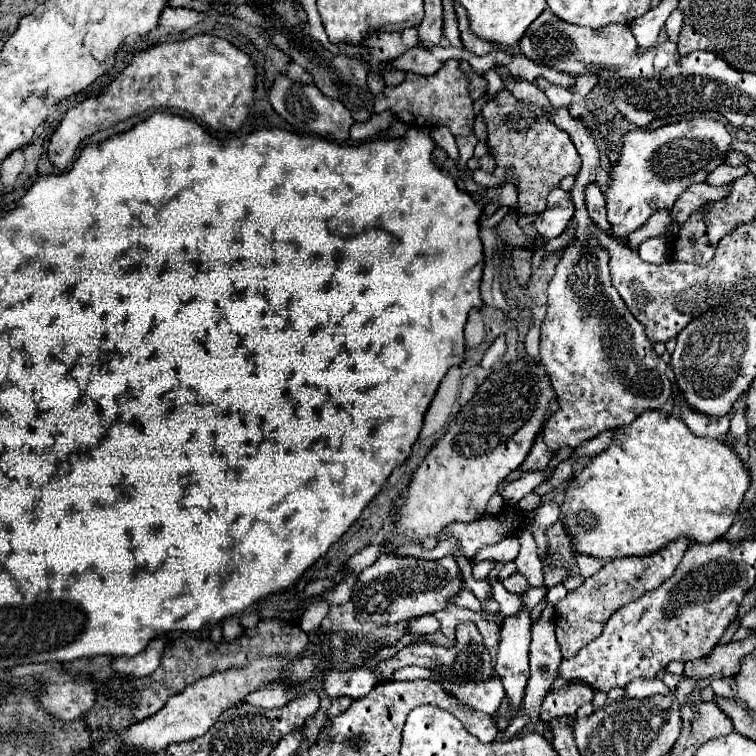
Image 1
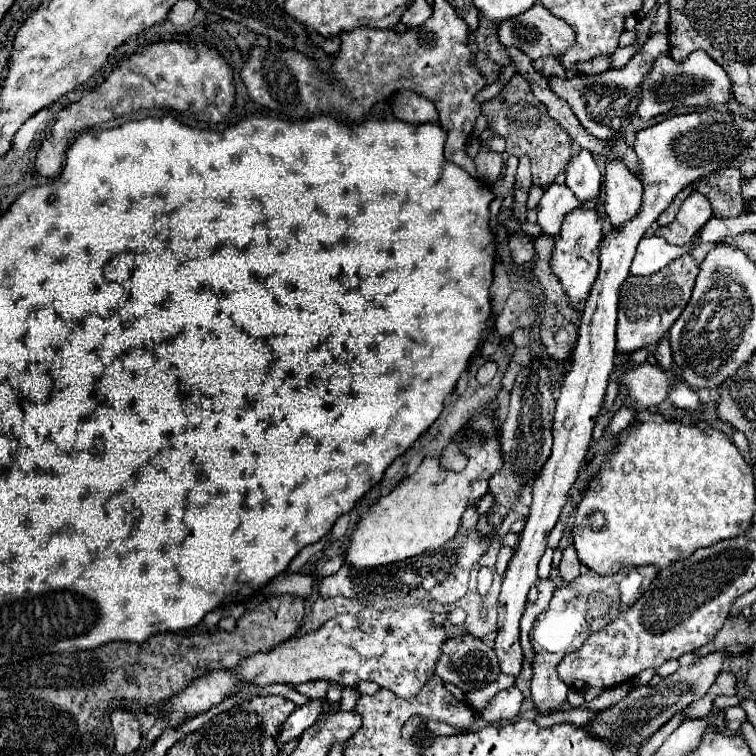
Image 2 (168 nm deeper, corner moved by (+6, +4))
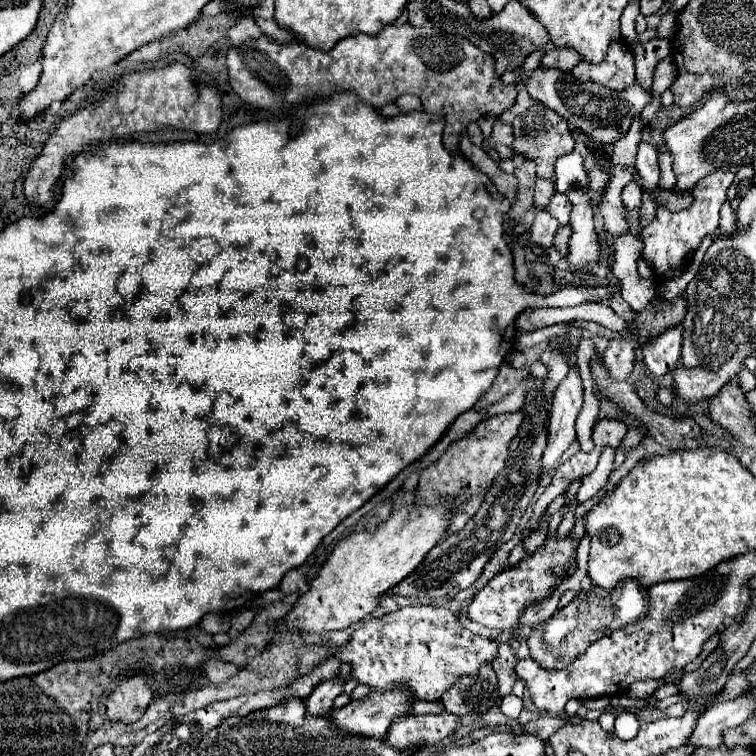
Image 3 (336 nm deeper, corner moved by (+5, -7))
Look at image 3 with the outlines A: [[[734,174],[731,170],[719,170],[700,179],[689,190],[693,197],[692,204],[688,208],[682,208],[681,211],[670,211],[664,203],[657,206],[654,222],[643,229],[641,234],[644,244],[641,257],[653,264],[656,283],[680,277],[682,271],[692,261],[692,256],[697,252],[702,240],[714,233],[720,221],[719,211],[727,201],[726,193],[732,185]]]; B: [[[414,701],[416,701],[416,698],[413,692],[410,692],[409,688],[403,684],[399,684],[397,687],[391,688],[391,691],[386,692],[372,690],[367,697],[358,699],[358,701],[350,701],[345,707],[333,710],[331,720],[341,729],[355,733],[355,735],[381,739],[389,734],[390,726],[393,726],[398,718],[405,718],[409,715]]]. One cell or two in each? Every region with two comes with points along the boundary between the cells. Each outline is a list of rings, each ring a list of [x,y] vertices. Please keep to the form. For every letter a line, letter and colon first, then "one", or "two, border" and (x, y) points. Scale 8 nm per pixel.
A: one
B: one

